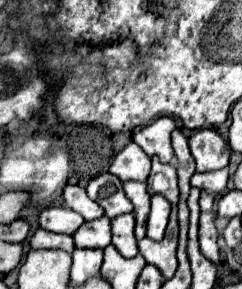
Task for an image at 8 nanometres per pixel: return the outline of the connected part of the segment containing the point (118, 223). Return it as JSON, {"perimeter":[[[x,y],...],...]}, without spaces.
{"perimeter":[[[122,214],[112,220],[112,246],[116,246],[116,250],[126,258],[134,258],[138,254],[134,238],[134,214]]]}

